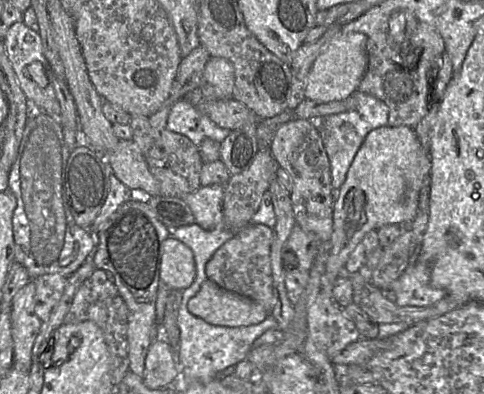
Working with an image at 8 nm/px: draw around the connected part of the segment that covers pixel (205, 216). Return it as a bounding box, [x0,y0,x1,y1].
[183,184,224,231]

